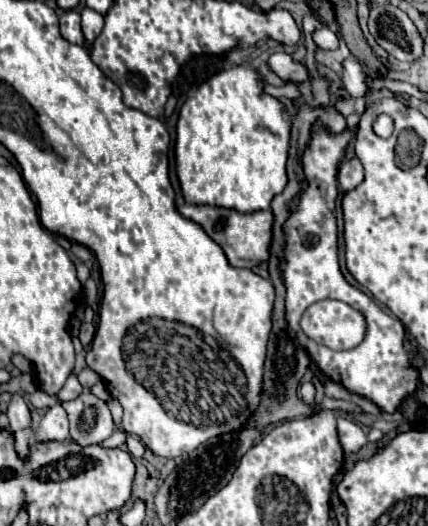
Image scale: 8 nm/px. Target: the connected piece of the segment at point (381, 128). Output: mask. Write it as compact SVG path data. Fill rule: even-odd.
M379 115L375 121L373 121L373 131L379 135L379 137L389 137L393 133L393 119L389 119L389 115Z

